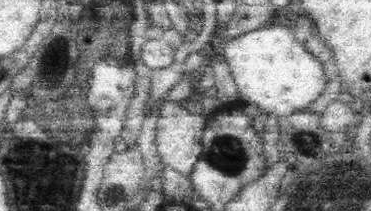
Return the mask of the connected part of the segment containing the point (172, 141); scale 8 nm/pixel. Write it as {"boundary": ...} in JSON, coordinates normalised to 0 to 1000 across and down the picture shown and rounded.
{"boundary":[[[472,479],[431,488],[420,502],[423,540],[415,569],[415,673],[437,777],[501,825],[518,777],[534,754],[542,720],[542,630],[561,564],[558,540],[512,540],[499,512]]]}

